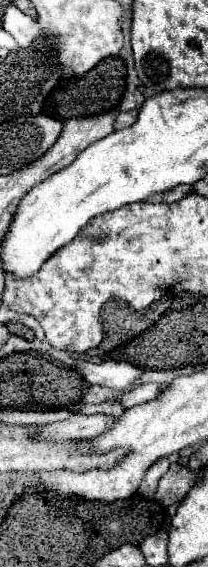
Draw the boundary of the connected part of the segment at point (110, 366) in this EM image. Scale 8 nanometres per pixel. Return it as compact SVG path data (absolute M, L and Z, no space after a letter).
M86 360L76 362L76 368L84 374L86 382L90 384L100 384L108 386L114 390L128 390L132 384L138 382L142 376L142 368L130 364L130 362L102 362L102 364L92 364Z

